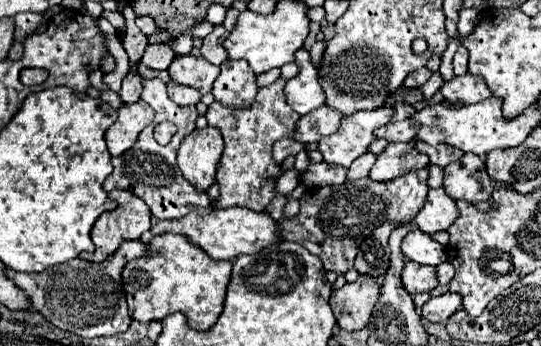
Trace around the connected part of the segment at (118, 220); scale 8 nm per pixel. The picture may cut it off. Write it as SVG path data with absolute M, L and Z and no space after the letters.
M111 191L111 199L119 205L115 211L103 213L93 225L91 239L95 243L93 253L85 253L87 261L103 263L109 255L113 255L123 241L141 239L151 227L149 207L129 191Z

